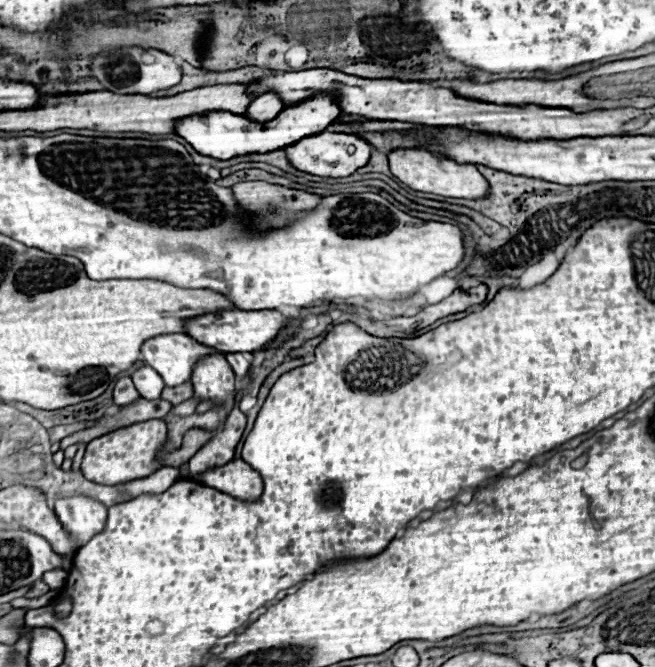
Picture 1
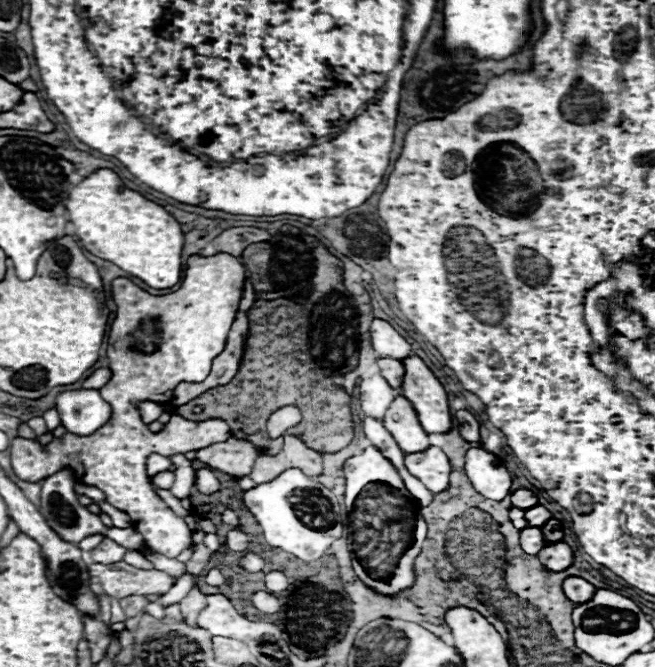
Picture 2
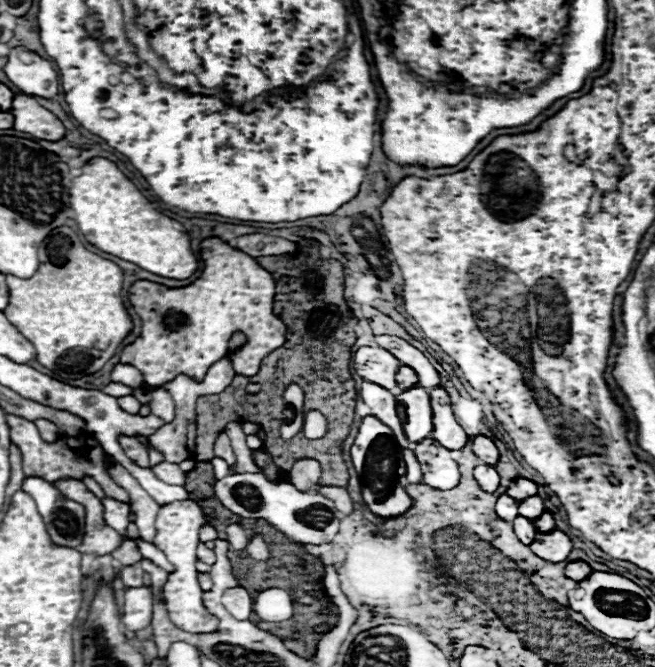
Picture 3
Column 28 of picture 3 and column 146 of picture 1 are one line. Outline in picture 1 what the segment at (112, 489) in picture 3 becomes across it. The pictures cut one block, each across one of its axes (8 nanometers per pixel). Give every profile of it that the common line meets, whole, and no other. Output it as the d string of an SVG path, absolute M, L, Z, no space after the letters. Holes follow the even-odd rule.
M156 418L146 420L146 422L136 422L132 426L118 428L114 432L108 432L108 434L88 442L86 454L84 454L84 460L82 460L82 472L88 480L92 480L96 484L106 484L106 486L146 478L152 472L156 472L158 468L164 468L164 466L178 468L182 464L188 464L192 454L196 454L212 436L214 436L212 432L192 428L184 434L184 442L178 450L162 454L162 448L166 444L166 422L156 420Z

